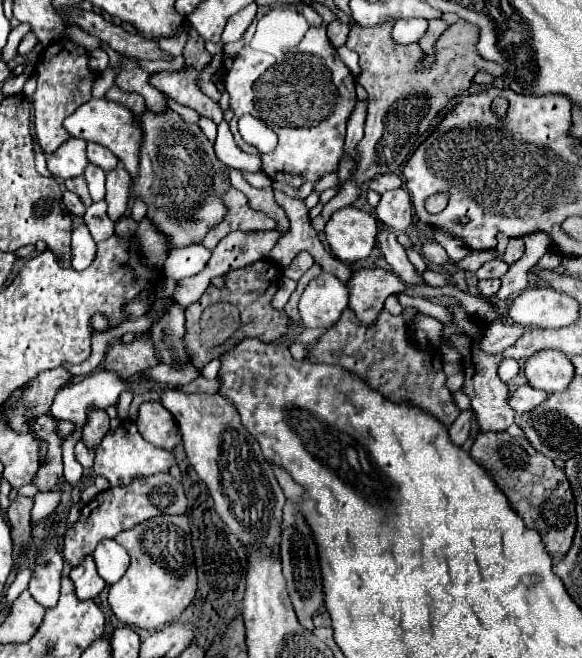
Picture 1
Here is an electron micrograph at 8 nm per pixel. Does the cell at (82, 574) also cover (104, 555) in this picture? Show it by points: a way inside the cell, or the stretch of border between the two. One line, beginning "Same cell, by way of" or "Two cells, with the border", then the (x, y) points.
Two cells, with the border (92, 554), (96, 563), (98, 574), (104, 579), (104, 582), (106, 582), (107, 587)

